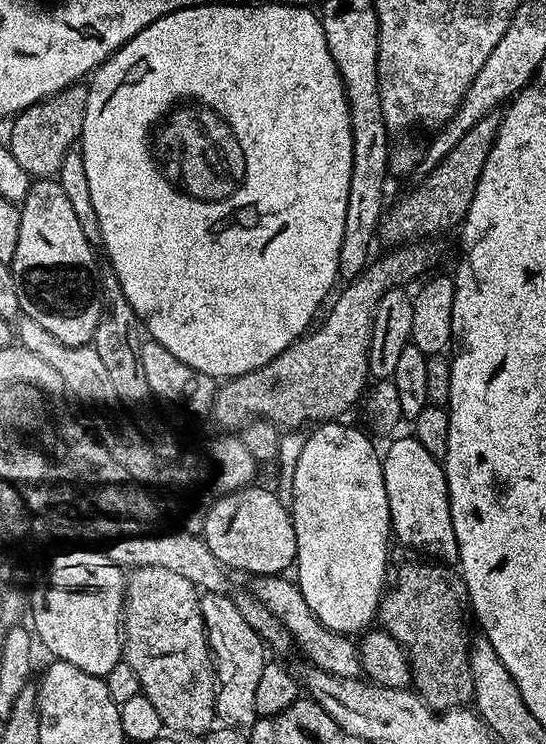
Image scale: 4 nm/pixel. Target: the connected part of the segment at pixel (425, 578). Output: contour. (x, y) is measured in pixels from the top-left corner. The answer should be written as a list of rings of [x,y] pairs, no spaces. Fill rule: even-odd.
[[[420,562],[424,564],[404,564],[401,566],[400,569],[396,572],[396,581],[391,581],[390,587],[385,591],[384,595],[380,598],[380,610],[378,613],[378,624],[383,631],[388,632],[390,635],[396,639],[397,642],[404,647],[404,651],[408,653],[408,664],[412,668],[412,678],[414,681],[414,691],[416,695],[421,696],[429,706],[434,710],[447,710],[449,708],[463,708],[465,706],[471,705],[473,703],[472,699],[472,691],[474,690],[474,678],[472,677],[472,671],[470,670],[470,635],[468,636],[468,620],[470,624],[470,616],[469,613],[466,611],[466,605],[468,604],[468,587],[464,585],[464,578],[460,575],[459,571],[455,567],[452,566],[445,566],[443,563],[440,562]]]

